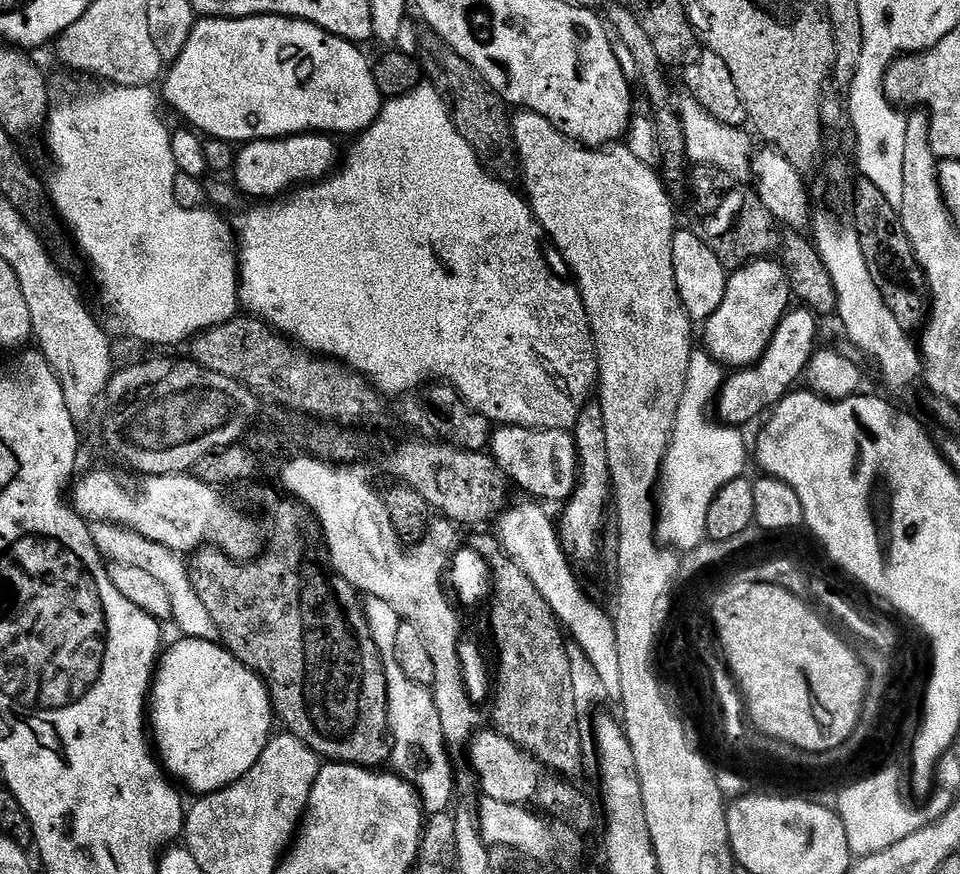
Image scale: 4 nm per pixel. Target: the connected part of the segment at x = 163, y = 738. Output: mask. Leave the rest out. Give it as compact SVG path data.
M180 638L167 652L168 649L154 673L154 687L150 692L150 724L163 767L176 777L182 774L182 752L188 754L188 750L196 748L196 722L228 718L236 708L240 708L240 716L244 716L246 706L248 714L262 710L266 714L266 710L273 710L273 707L268 685L219 643Z

